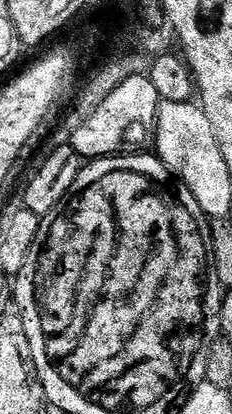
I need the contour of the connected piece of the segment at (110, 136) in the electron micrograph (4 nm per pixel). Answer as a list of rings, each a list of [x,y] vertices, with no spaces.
[[[136,76],[128,78],[118,89],[113,90],[112,94],[109,94],[108,98],[105,98],[104,102],[101,103],[100,108],[76,130],[72,148],[75,148],[80,155],[87,156],[85,159],[90,162],[97,161],[99,158],[106,158],[102,156],[114,156],[121,148],[126,148],[129,144],[136,143],[145,134],[146,127],[150,124],[150,119],[152,119],[151,124],[155,119],[154,111],[157,110],[158,106],[160,106],[160,99],[157,90],[153,88],[147,77]]]

